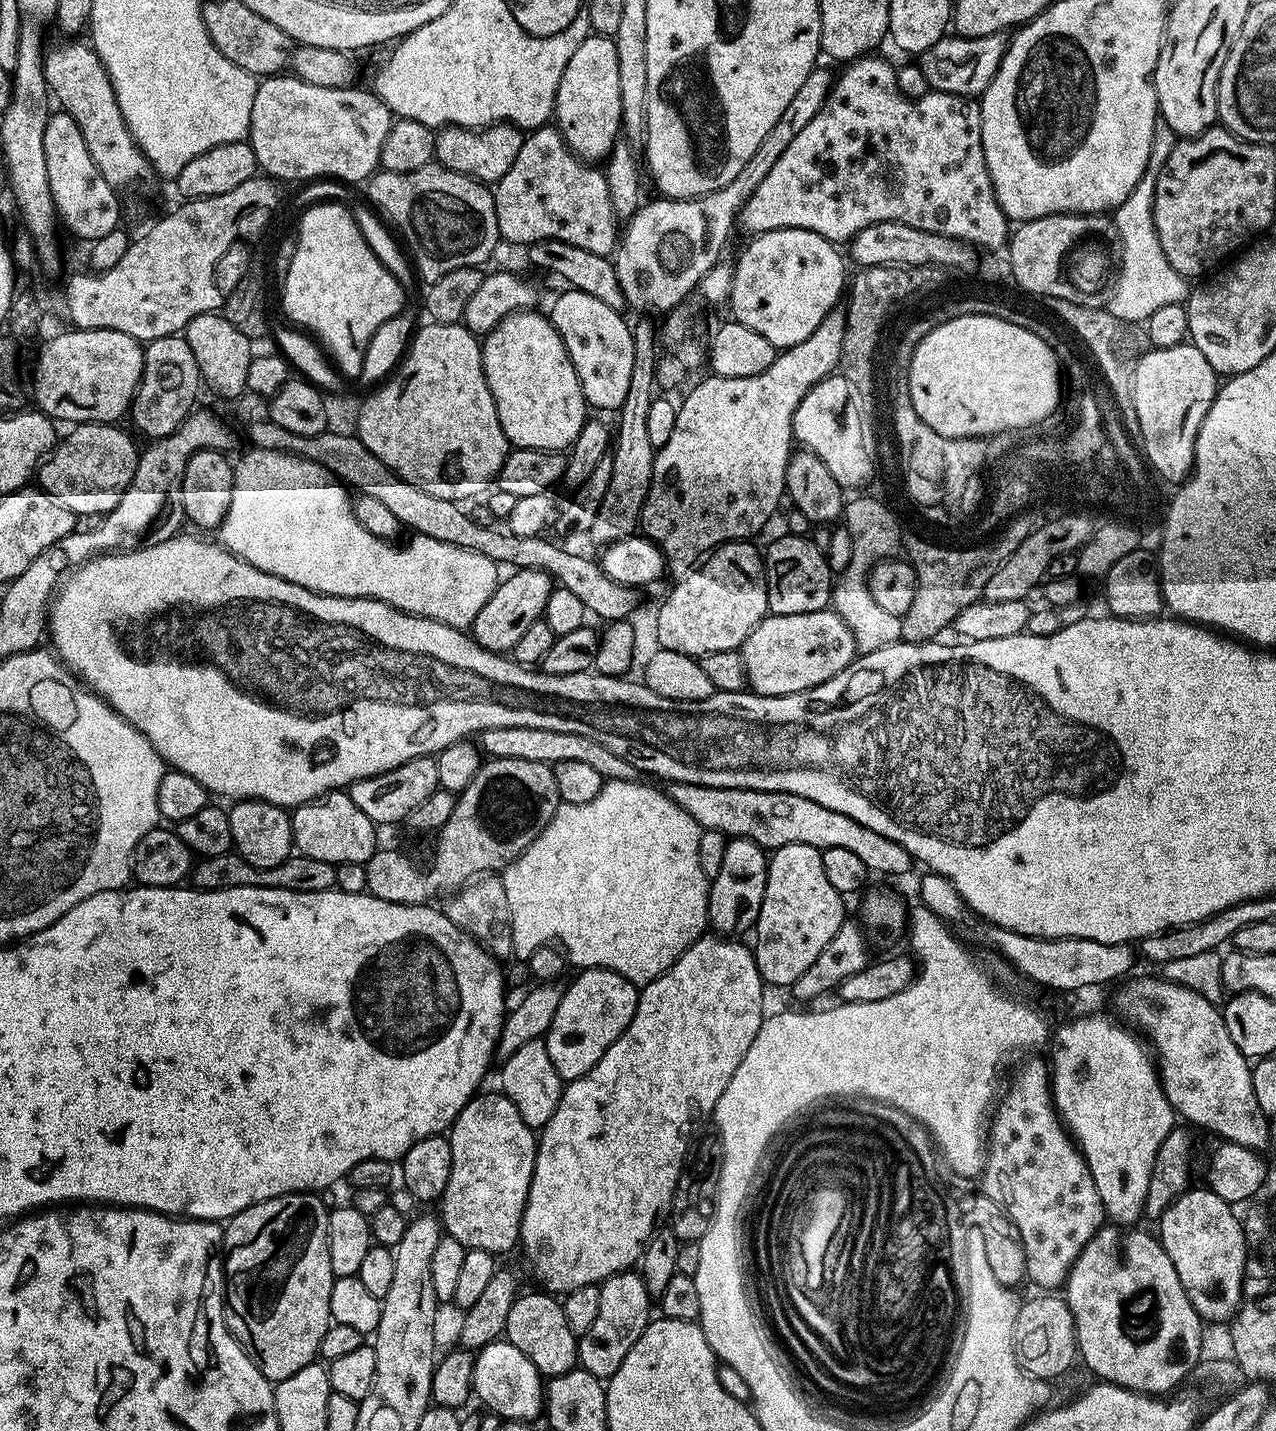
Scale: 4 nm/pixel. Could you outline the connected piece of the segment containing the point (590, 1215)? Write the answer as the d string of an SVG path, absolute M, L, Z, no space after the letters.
M705 934L693 942L684 953L672 963L672 969L663 972L657 980L643 985L640 992L640 1001L636 1007L634 1018L628 1029L602 1054L602 1058L584 1076L565 1083L564 1092L560 1096L558 1106L546 1122L544 1128L539 1129L536 1146L536 1161L534 1174L528 1191L528 1201L522 1214L520 1223L519 1247L524 1248L524 1256L532 1263L532 1272L540 1279L539 1287L552 1294L567 1294L578 1290L582 1286L601 1285L609 1280L615 1272L629 1271L639 1265L640 1257L644 1255L644 1247L653 1232L657 1231L661 1223L660 1215L667 1213L672 1206L672 1196L676 1192L676 1183L686 1164L686 1157L690 1152L688 1139L692 1131L711 1117L716 1110L718 1098L722 1098L722 1090L726 1090L726 1082L738 1070L738 1062L746 1058L746 1050L750 1050L750 1042L758 1034L762 1022L766 1019L764 1012L764 991L766 985L756 965L756 954L736 938L721 938L716 934Z

